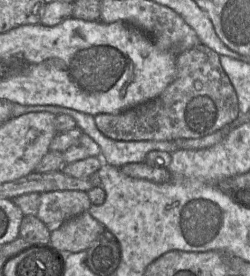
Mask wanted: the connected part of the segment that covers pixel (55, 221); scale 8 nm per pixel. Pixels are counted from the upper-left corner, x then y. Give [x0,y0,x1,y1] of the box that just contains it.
[37,190,90,232]

